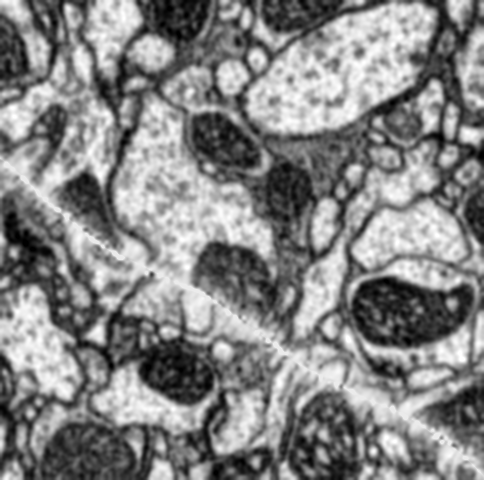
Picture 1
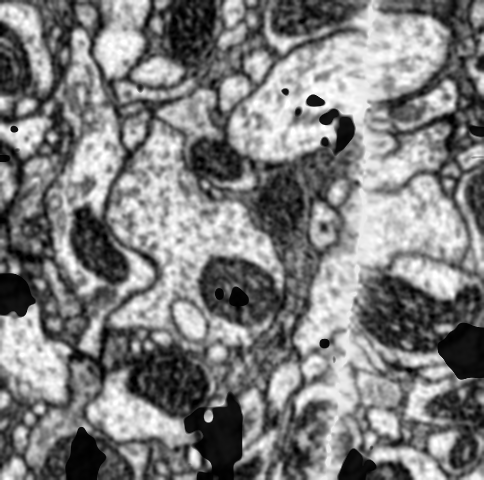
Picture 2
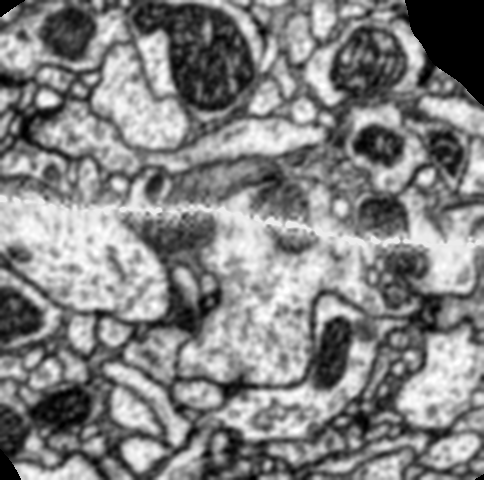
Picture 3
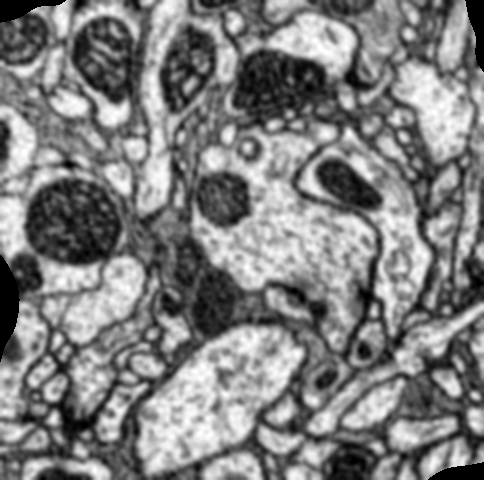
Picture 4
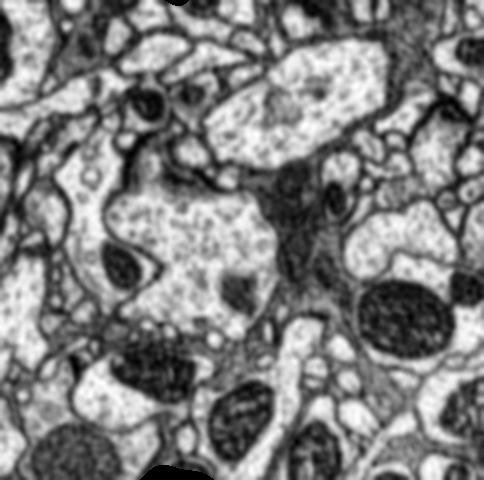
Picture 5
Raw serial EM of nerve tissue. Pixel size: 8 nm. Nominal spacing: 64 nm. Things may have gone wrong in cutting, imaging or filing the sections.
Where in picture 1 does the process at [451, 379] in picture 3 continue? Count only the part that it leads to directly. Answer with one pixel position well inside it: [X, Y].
[20, 324]

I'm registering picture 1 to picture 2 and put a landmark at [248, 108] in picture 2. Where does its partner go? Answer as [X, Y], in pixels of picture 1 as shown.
[250, 90]

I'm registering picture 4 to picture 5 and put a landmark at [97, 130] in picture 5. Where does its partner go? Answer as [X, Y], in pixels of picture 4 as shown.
[404, 311]

